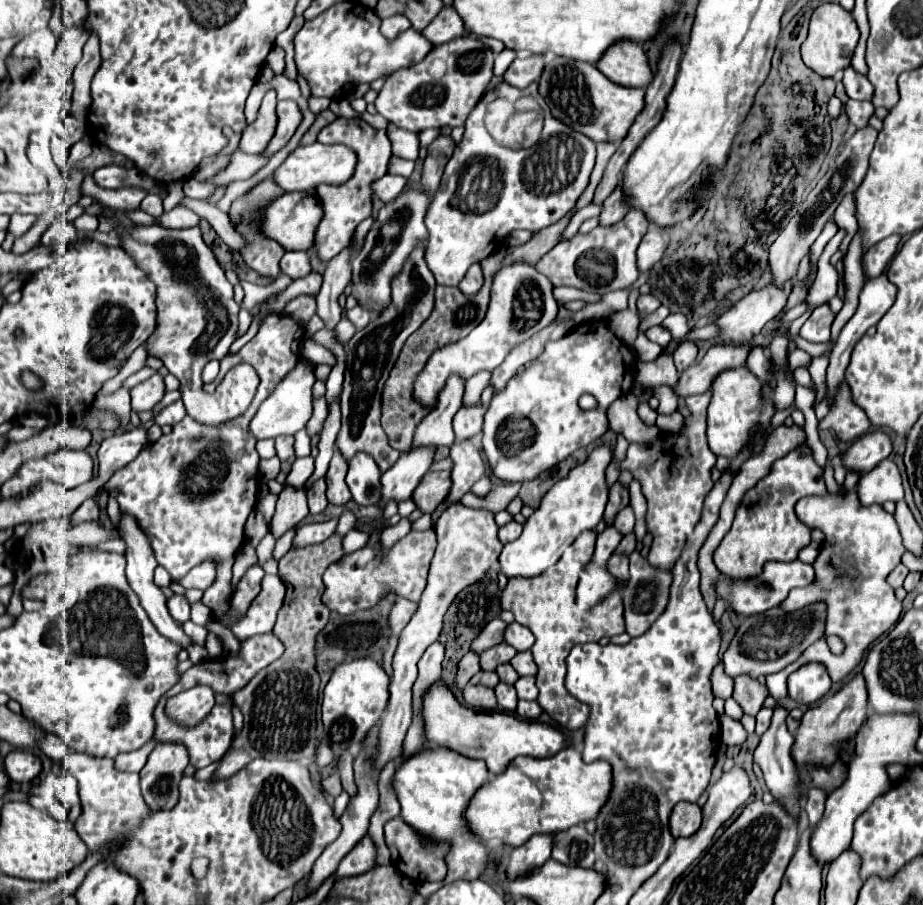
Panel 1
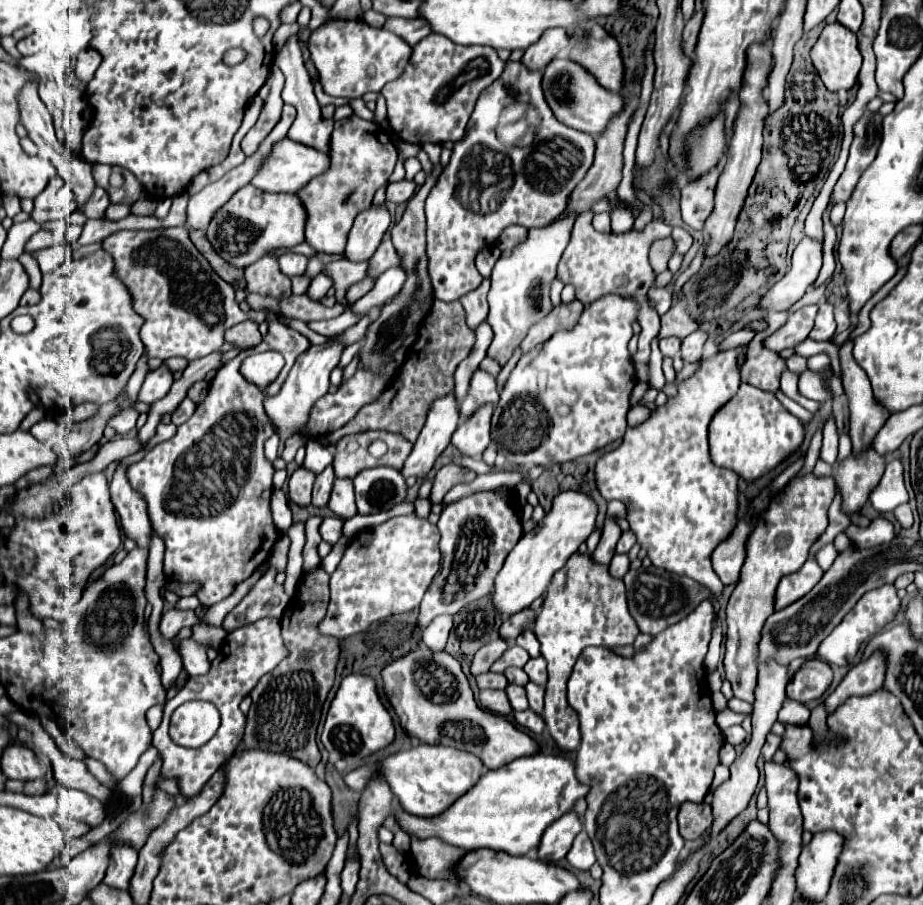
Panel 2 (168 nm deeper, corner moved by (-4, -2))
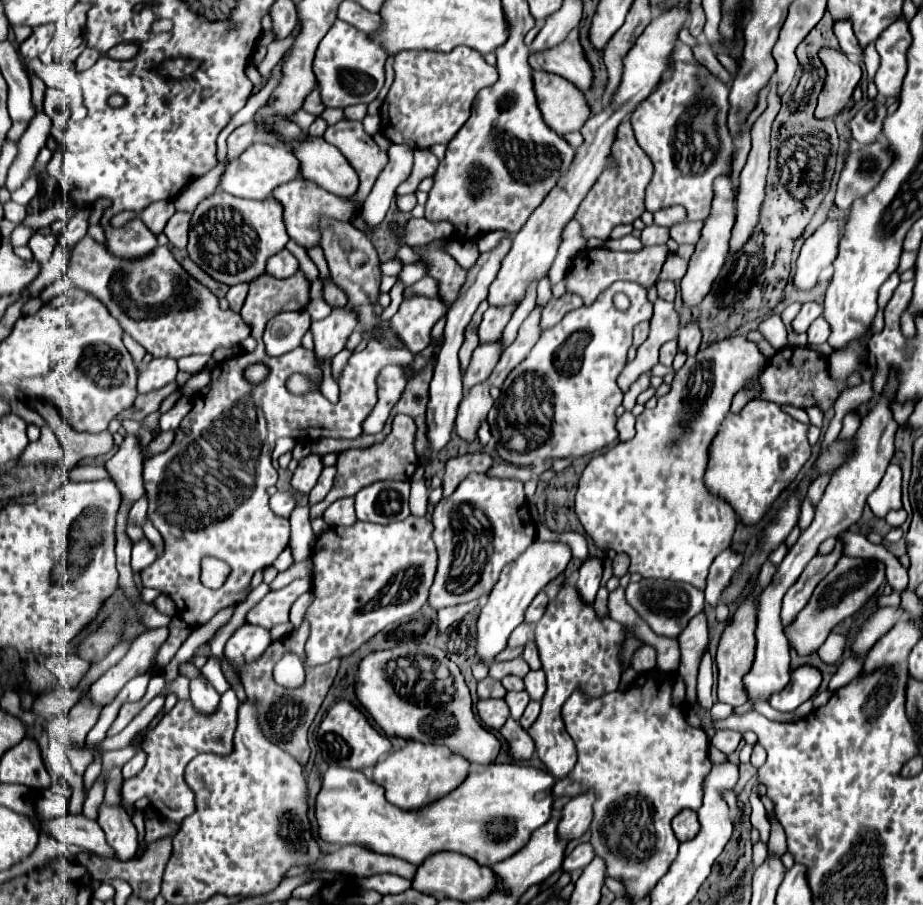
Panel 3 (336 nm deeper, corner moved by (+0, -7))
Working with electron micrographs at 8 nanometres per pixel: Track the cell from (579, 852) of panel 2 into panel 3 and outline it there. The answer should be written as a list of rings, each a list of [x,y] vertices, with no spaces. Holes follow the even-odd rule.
[[[577,843],[577,847],[565,857],[563,861],[563,871],[575,871],[575,869],[583,869],[589,865],[589,861],[593,859],[595,851],[591,847],[591,843]]]

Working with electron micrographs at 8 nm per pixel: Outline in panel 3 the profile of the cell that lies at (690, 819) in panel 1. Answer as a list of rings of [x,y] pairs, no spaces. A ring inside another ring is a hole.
[[[685,809],[673,819],[673,833],[679,841],[693,839],[693,835],[697,835],[697,831],[699,831],[699,821],[697,821],[695,811]]]

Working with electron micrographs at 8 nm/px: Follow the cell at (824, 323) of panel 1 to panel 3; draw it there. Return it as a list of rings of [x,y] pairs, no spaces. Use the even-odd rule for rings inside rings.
[[[819,317],[819,319],[815,319],[815,323],[807,329],[807,341],[809,341],[809,345],[821,345],[821,343],[827,341],[829,333],[831,333],[831,331],[829,331],[827,321],[825,321],[823,317]]]

